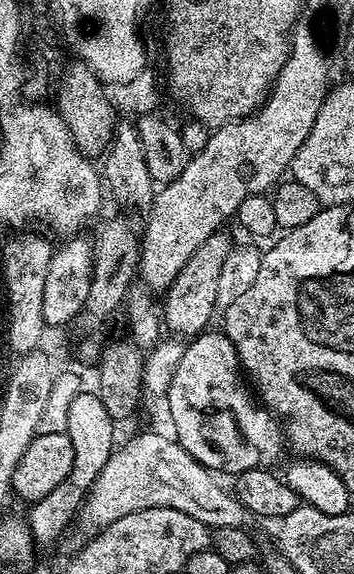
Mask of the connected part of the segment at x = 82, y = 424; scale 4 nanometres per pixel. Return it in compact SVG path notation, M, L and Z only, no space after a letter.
M83 390L75 396L74 401L68 404L65 432L71 440L71 446L75 449L74 461L67 478L55 486L55 490L51 490L46 497L34 501L30 505L27 527L30 531L30 537L36 545L41 547L41 545L47 546L53 543L62 534L72 518L74 521L85 497L88 495L89 488L98 477L100 470L106 465L115 447L113 428L115 428L115 422L107 414L102 400L95 392Z

